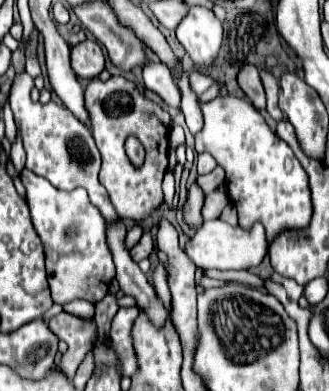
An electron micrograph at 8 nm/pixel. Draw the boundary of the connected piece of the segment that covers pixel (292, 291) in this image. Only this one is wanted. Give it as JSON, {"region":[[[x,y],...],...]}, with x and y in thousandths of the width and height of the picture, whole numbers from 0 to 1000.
{"region":[[[830,696],[827,703],[821,703],[815,711],[863,731],[872,754],[884,767],[903,770],[909,767],[912,760],[918,760],[924,731],[915,731],[906,724],[900,724],[897,716],[884,711],[860,708],[839,696]]]}

